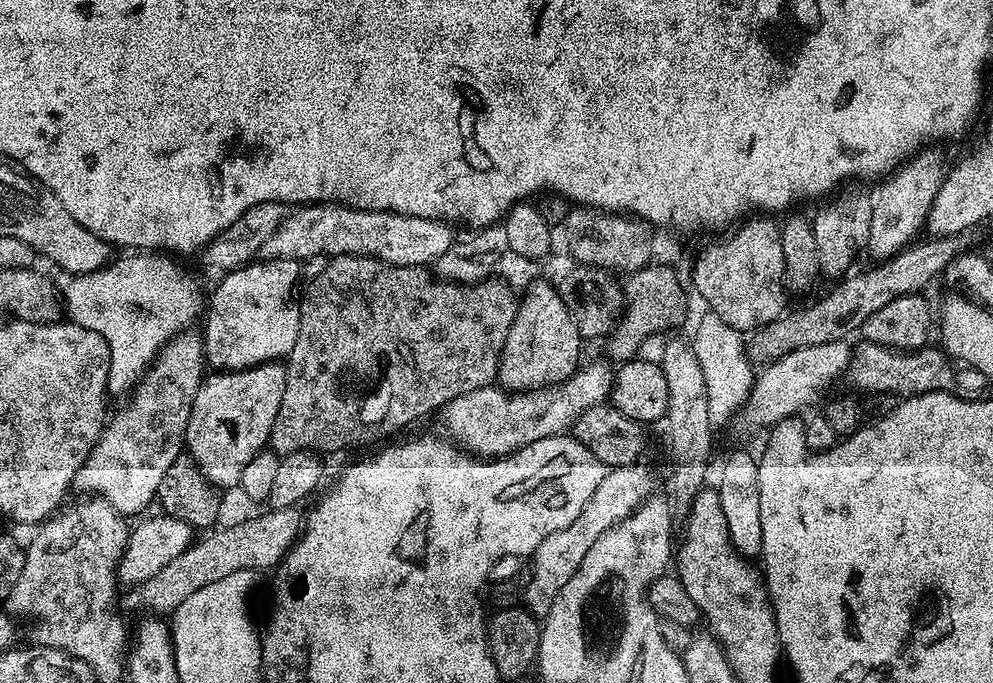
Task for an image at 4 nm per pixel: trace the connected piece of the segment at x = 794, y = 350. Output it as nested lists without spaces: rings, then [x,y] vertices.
[[[964,234],[926,238],[922,244],[917,243],[885,262],[877,263],[877,268],[868,268],[857,276],[845,275],[837,283],[841,284],[830,289],[817,304],[802,308],[798,312],[789,311],[780,319],[751,333],[746,340],[748,359],[753,365],[767,366],[783,356],[803,353],[806,346],[818,346],[835,340],[847,341],[848,336],[854,335],[855,332],[857,335],[863,329],[870,314],[878,314],[878,310],[882,310],[882,306],[887,306],[889,302],[894,302],[894,298],[923,293],[923,288],[935,276],[936,279],[943,277],[950,262],[954,262],[956,256],[969,251],[968,238]]]

